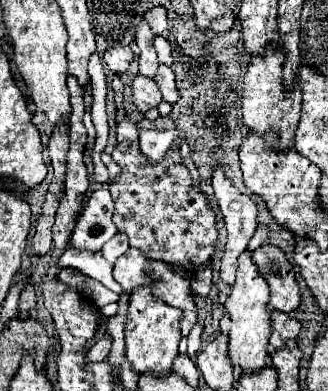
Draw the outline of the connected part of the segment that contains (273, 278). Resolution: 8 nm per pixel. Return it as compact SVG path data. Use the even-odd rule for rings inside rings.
M263 244L253 250L253 264L271 288L269 306L279 312L293 312L299 306L299 284L293 266L287 262L285 252L273 244Z

